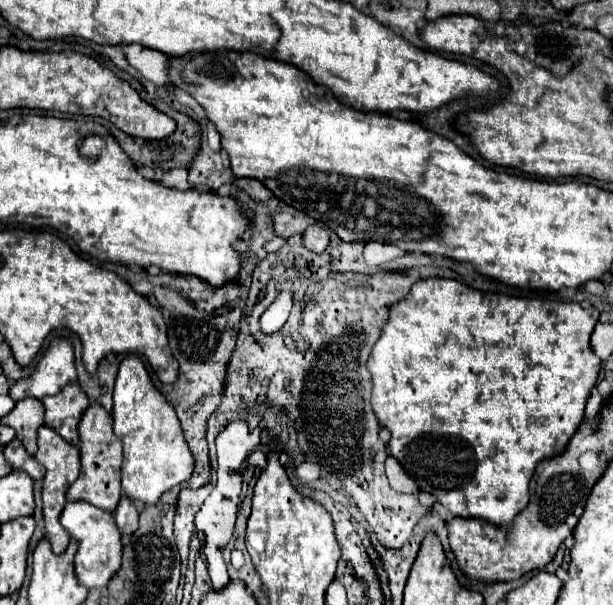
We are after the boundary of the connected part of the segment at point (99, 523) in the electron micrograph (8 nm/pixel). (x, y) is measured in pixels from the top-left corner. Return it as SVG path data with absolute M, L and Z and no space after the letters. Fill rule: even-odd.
M67 502L61 514L61 524L73 538L79 540L79 550L75 554L75 572L79 582L87 588L105 586L119 570L123 556L121 532L117 528L115 516L99 510L97 506L87 506L87 502Z

